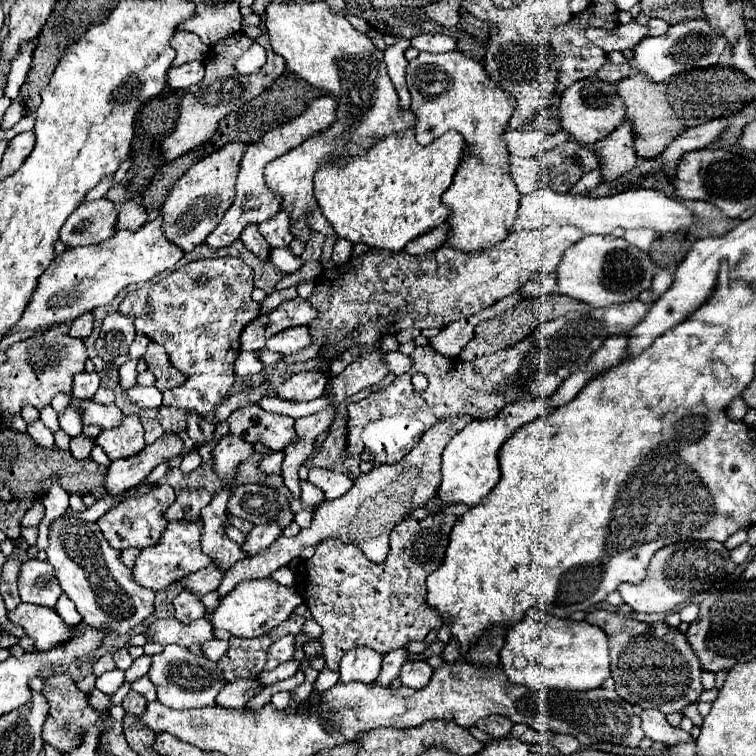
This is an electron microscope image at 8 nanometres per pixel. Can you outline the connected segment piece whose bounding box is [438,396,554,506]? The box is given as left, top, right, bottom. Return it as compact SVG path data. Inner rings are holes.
M536 396L532 400L518 400L516 404L508 404L494 416L492 420L474 420L464 430L460 430L444 448L442 454L442 484L438 488L438 496L450 504L480 504L490 490L500 482L500 464L498 450L508 440L508 436L518 430L518 426L528 424L534 418L542 418L554 412L550 404L550 396Z

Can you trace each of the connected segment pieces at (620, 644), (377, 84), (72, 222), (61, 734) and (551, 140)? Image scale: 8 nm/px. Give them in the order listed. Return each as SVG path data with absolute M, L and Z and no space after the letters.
M594 610L586 614L586 620L600 626L608 634L610 642L610 672L616 682L616 692L624 700L642 708L658 708L664 714L680 712L686 704L692 704L702 694L698 656L690 650L686 636L664 622L646 626L640 620L616 616L616 612Z
M274 2L268 6L266 12L266 28L270 34L270 44L272 50L280 56L284 56L288 70L298 74L302 80L306 80L308 84L330 92L332 96L338 98L338 118L336 122L320 132L318 136L308 138L304 144L300 144L298 148L290 150L286 156L276 158L272 164L266 166L266 184L284 198L282 206L284 208L292 208L290 210L290 230L296 238L300 238L302 242L308 242L310 238L310 228L306 226L306 212L314 210L316 206L316 198L312 194L312 178L316 174L318 168L322 168L324 164L334 162L336 166L344 166L348 156L362 156L366 154L366 150L370 146L374 146L382 136L398 132L398 130L406 130L412 128L416 122L416 116L412 110L400 110L398 106L398 92L392 84L392 80L388 78L386 72L386 62L384 62L384 54L382 50L378 50L372 40L358 32L342 14L334 12L328 8L326 2L304 2L304 4L282 4L282 2Z
M108 198L80 204L74 210L74 216L62 226L60 240L70 248L104 242L116 232L116 216L114 202Z
M68 672L54 674L54 676L46 678L44 680L42 696L46 696L46 700L50 704L50 712L48 712L48 718L44 722L42 738L44 738L46 744L54 746L62 754L68 754L70 750L74 750L74 748L78 748L82 744L82 738L78 736L78 730L84 730L86 732L92 724L96 724L98 718L102 718L98 714L98 710L94 710L94 708L88 706L86 694L76 688L76 684L74 684L74 680L72 680L72 676Z
M512 130L504 134L504 140L508 142L510 154L520 156L520 158L540 158L542 154L550 152L554 146L566 142L568 134L566 132L556 132L556 134L542 134L538 130L528 132L528 130Z

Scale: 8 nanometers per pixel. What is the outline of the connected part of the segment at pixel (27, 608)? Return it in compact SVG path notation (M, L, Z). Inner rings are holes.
M20 604L16 610L8 612L10 622L24 628L30 638L34 638L38 650L50 650L68 640L70 628L52 608L42 608L36 604Z

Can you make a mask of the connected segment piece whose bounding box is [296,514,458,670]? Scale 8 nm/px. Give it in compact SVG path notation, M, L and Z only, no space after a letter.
M432 514L422 520L406 518L390 532L390 552L382 564L370 562L364 552L354 544L344 544L342 540L328 538L316 546L316 554L310 560L304 560L296 568L296 590L308 606L314 622L322 626L322 650L328 670L338 670L342 656L356 648L368 646L378 650L380 654L388 654L392 650L404 648L412 640L424 640L430 630L440 630L442 620L438 612L426 606L426 576L434 572L442 560L448 546L448 534L456 524L456 516L452 514Z

